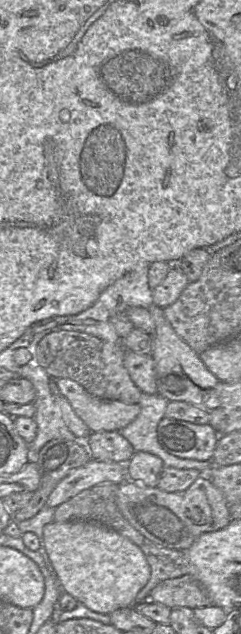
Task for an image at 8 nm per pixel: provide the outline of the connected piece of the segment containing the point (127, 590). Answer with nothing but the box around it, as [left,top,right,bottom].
[43,521,150,614]

